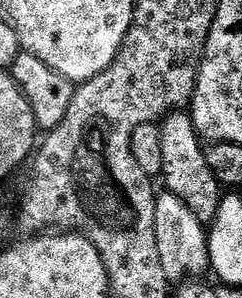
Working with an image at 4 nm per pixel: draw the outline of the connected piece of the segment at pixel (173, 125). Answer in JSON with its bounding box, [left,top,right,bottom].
[159,108,223,223]

